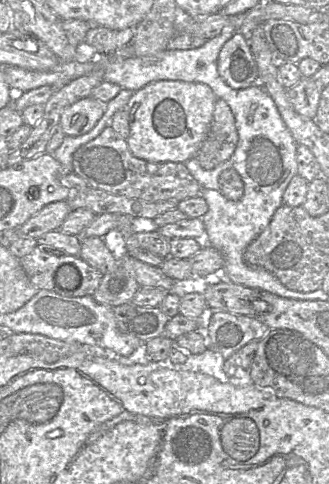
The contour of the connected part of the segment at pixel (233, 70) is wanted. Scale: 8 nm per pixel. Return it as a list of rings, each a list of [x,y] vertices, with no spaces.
[[[236,32],[221,48],[218,74],[233,89],[245,89],[257,83],[257,65],[247,37]]]

